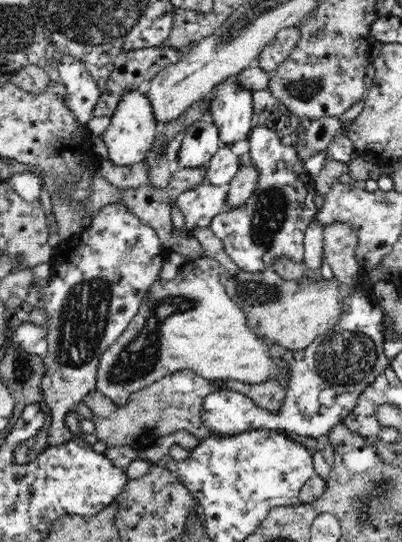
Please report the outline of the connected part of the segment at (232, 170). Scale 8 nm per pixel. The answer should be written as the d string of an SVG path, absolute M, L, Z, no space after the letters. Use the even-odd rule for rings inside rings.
M223 145L206 164L206 182L221 187L228 185L240 166L240 155L232 152L232 145Z

